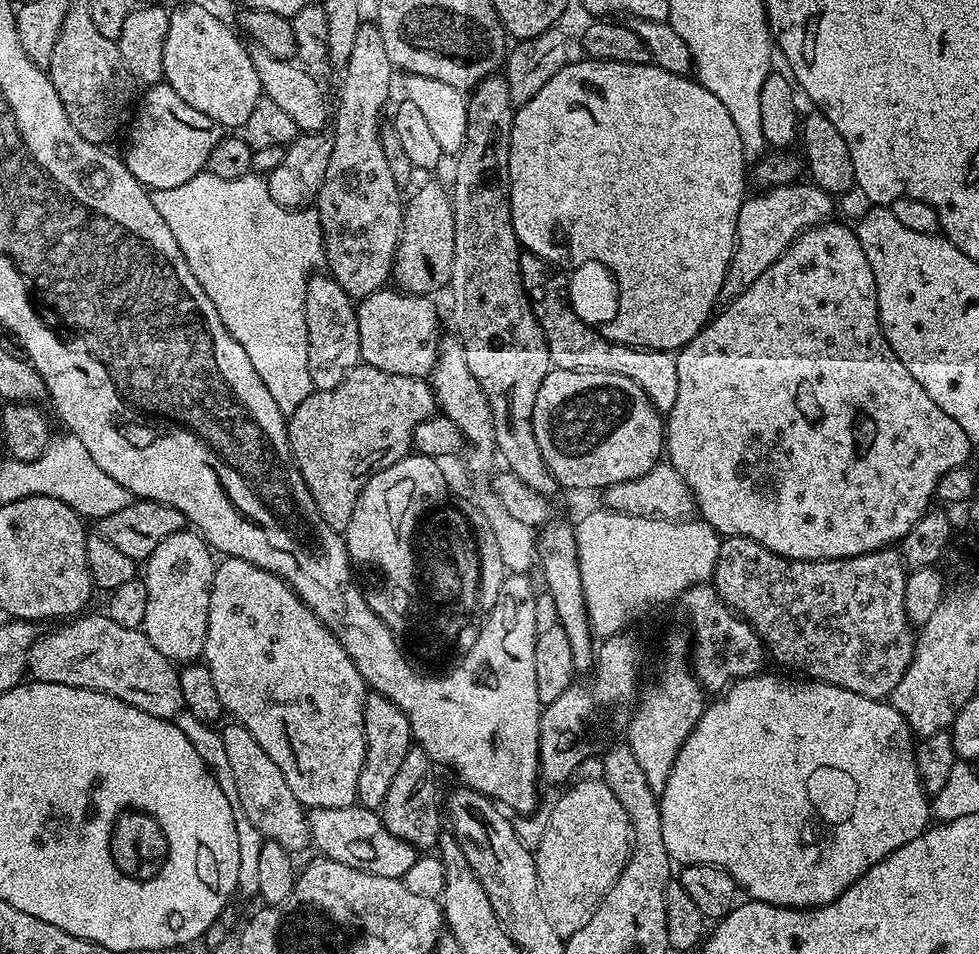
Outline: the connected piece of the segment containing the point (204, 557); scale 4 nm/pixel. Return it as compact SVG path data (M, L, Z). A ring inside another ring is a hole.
M185 530L178 534L170 534L166 542L158 542L158 550L154 550L154 554L150 554L143 565L142 579L148 591L148 601L142 630L146 638L150 638L150 646L154 646L158 654L162 654L170 661L196 662L203 657L212 575L216 572L216 564L212 556L214 557L213 549L209 548L199 532Z

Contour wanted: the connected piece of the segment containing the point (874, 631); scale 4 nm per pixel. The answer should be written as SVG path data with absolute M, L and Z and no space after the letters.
M726 536L721 539L718 550L718 562L714 566L714 574L710 581L713 588L726 602L726 606L732 609L737 616L760 635L760 641L764 643L767 655L772 656L780 664L793 668L793 673L803 674L809 680L819 680L821 684L833 684L839 688L850 690L854 694L862 694L871 700L884 700L891 697L894 686L906 674L906 666L912 661L912 646L914 643L914 628L908 622L908 615L904 609L906 602L906 578L908 572L903 558L895 547L880 548L876 552L867 552L861 556L851 556L841 560L791 560L785 556L774 554L774 550L766 550L754 538L742 538L741 536Z

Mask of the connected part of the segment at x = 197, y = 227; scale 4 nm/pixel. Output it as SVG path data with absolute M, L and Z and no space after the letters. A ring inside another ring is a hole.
M205 170L190 178L190 182L182 182L182 186L155 190L151 197L154 210L158 210L162 222L170 226L178 250L182 250L194 278L198 278L198 286L202 286L206 298L214 302L218 318L222 318L238 346L246 350L258 378L262 378L266 390L270 390L270 398L278 404L278 410L291 414L314 391L308 365L304 299L308 280L319 269L316 267L325 263L320 213L312 206L293 209L278 206L278 202L270 198L267 179L260 174L227 180Z

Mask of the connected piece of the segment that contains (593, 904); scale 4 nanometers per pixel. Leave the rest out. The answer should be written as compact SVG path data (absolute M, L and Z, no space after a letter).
M600 778L579 780L561 791L565 792L557 798L544 824L540 845L534 848L542 910L546 910L550 926L554 926L554 930L558 930L558 934L565 938L582 930L582 926L590 922L604 895L614 886L614 882L618 882L618 874L622 874L628 853L632 850L632 824L626 818L626 810L622 810L622 802L614 798L614 790L610 790L610 786Z

